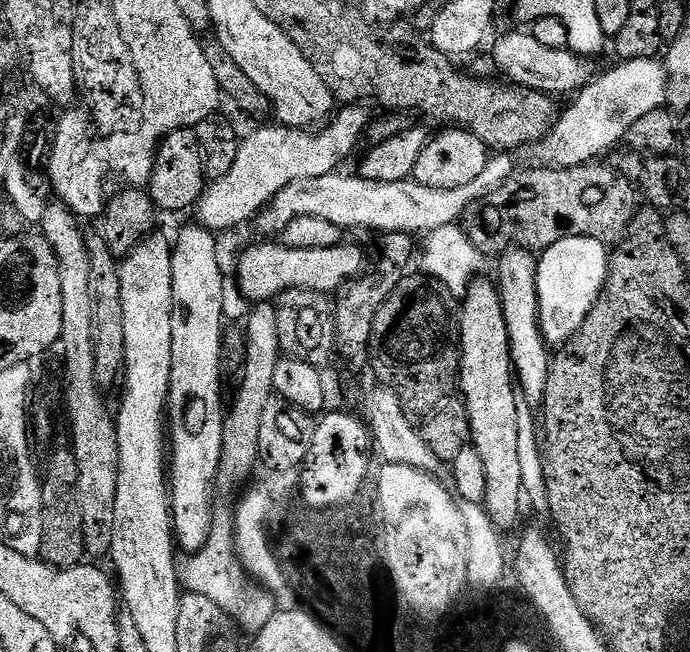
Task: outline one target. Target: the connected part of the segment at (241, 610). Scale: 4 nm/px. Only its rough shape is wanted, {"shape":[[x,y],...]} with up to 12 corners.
{"shape":[[218,514],[182,584],[210,598],[249,634],[278,611],[246,574],[233,517]]}

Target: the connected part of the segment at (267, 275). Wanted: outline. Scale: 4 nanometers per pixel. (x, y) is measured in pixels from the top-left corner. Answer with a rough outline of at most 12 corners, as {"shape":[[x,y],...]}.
{"shape":[[256,244],[234,280],[251,302],[305,288],[334,294],[364,252]]}

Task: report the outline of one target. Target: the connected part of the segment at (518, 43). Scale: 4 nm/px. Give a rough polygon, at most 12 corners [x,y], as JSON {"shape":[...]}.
{"shape":[[531,31],[492,48],[511,83],[561,98],[593,79],[587,59]]}

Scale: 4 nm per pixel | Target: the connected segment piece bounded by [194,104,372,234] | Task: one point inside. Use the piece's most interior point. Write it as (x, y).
(293, 154)

